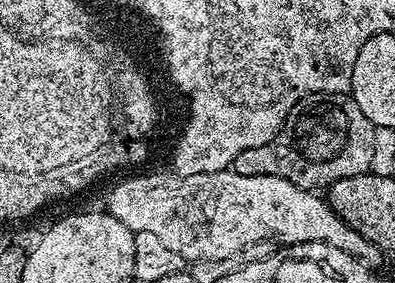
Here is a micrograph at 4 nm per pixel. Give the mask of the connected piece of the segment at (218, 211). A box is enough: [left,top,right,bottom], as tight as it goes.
[108,169,375,264]

